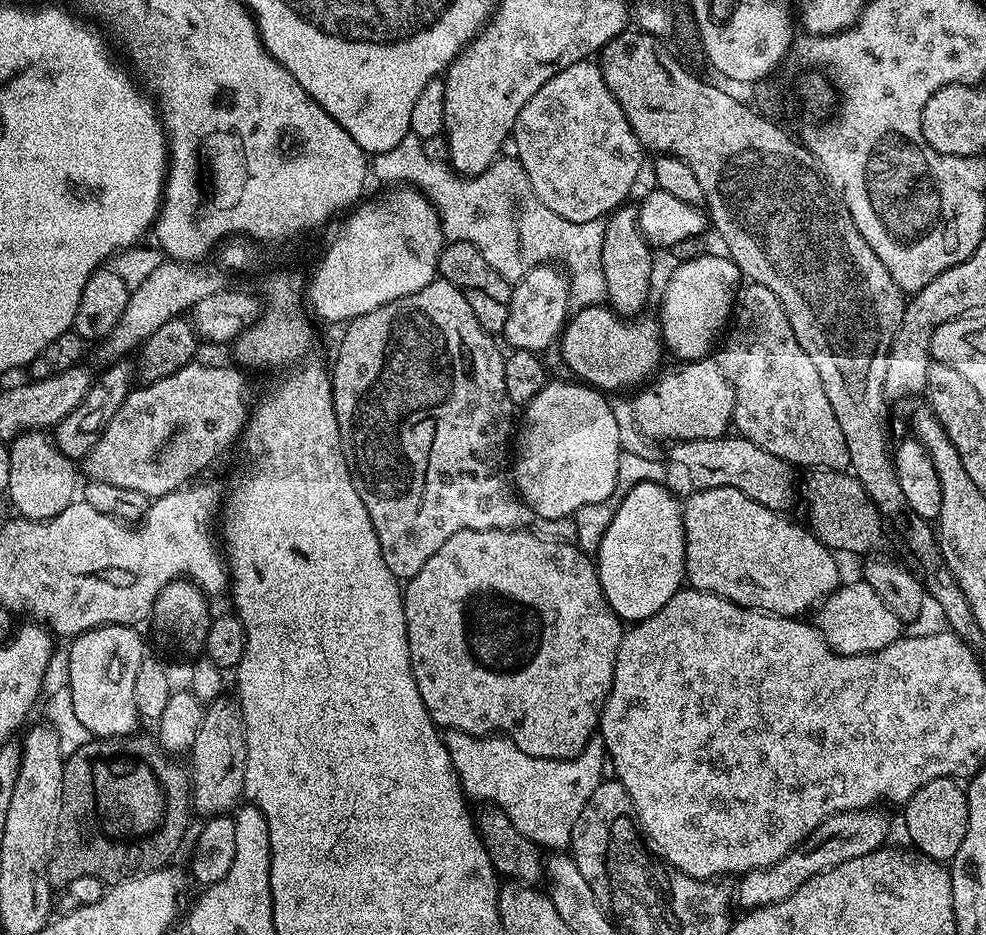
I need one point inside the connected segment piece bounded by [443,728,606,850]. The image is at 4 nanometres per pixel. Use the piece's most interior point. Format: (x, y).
(543, 798)

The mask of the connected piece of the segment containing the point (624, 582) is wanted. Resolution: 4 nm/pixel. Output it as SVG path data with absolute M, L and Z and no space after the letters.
M642 482L623 493L596 553L603 593L624 622L648 620L686 580L683 505L666 488L661 483Z

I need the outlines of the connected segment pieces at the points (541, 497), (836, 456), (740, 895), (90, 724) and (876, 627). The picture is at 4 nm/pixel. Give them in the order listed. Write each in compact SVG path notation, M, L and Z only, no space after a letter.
M545 383L544 388L523 409L524 421L519 421L514 436L514 463L510 476L523 503L544 520L572 518L584 506L611 501L616 492L620 439L618 422L614 422L614 410L605 393L579 383Z
M748 282L739 289L730 327L719 348L714 359L734 390L736 401L732 423L741 437L784 459L788 464L801 464L804 470L848 468L850 453L846 450L846 437L838 427L838 418L834 418L834 409L830 407L830 398L826 398L826 389L822 386L818 369L814 362L810 362L806 350L798 346L798 338L794 338L794 330L790 330L790 318L786 310L778 298L766 290L766 286Z
M875 807L861 808L859 812L840 812L837 816L826 818L797 848L793 848L769 868L755 868L739 877L740 886L734 890L735 899L741 909L765 908L782 902L794 894L810 878L850 862L850 858L862 858L885 843L888 836L888 820Z
M103 624L100 628L92 628L71 641L68 648L68 680L66 687L72 691L74 711L86 726L89 737L115 738L131 736L137 731L136 723L141 723L142 717L134 706L134 681L138 678L138 666L146 658L144 640L136 633L135 627L127 624Z
M863 582L841 583L836 591L825 596L815 609L814 623L824 635L824 641L844 656L864 656L867 652L877 652L902 636L902 621L890 610L890 606L886 606L886 602L882 602L882 598L878 598L878 594L874 594L871 586Z

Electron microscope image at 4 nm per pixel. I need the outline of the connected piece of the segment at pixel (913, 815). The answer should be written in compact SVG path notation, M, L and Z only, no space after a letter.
M943 776L926 782L903 805L904 828L912 839L911 847L919 855L937 862L951 862L962 846L966 834L966 814L968 813L968 794L959 779Z

